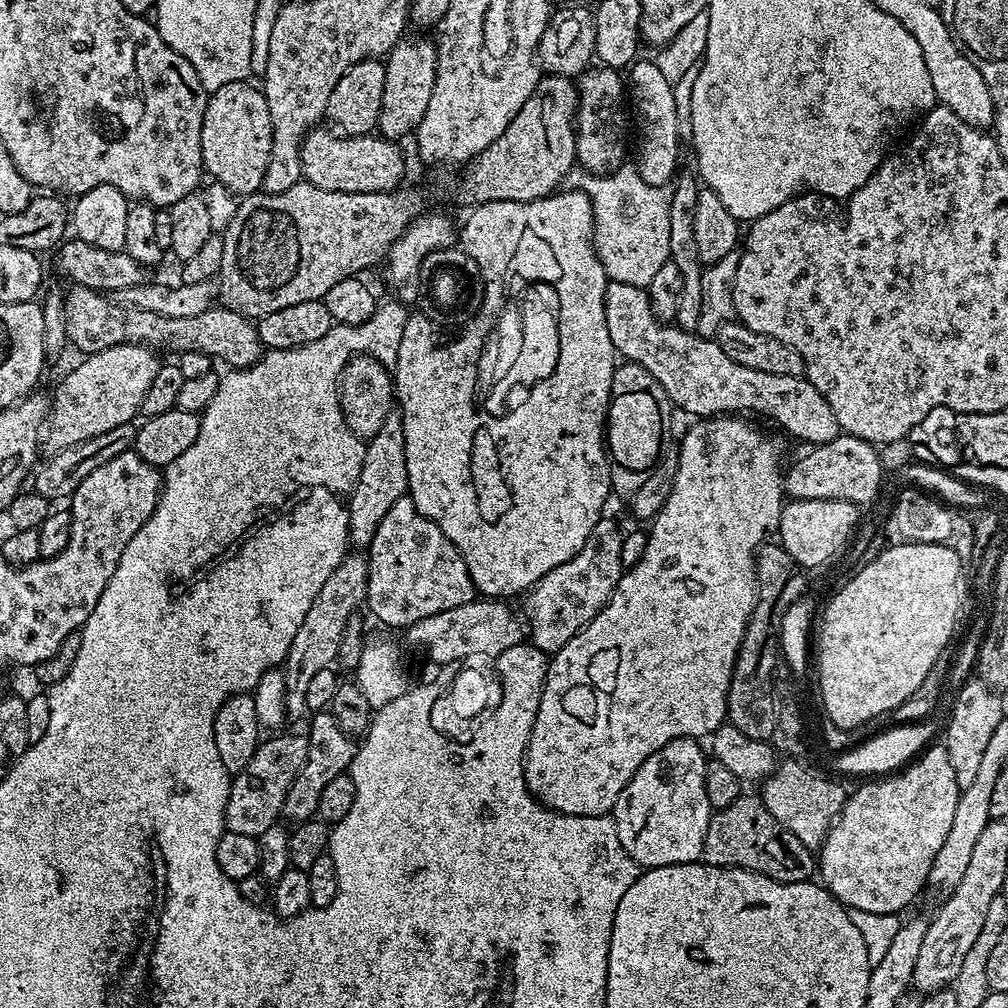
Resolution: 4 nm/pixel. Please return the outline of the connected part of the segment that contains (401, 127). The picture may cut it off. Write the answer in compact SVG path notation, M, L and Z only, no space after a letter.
M409 35L401 38L386 57L386 87L382 90L382 110L378 125L379 135L385 140L399 141L399 136L415 133L422 122L422 114L426 114L426 106L430 106L430 94L434 94L434 78L436 77L436 46L430 39L419 40Z

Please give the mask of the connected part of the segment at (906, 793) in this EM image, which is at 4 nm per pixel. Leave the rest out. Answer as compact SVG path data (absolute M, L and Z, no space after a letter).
M936 742L924 749L915 760L911 761L903 770L895 774L885 775L883 778L872 778L864 784L856 793L849 795L844 801L844 808L840 811L840 817L832 823L831 830L824 844L818 850L818 876L830 895L840 904L849 910L870 910L870 914L900 914L907 904L912 904L916 900L916 895L920 891L925 891L930 874L930 866L934 866L934 857L938 855L938 850L942 847L942 841L946 839L946 833L954 823L954 809L958 806L960 797L960 787L958 781L954 779L954 766L950 766L950 754L943 746L943 743Z

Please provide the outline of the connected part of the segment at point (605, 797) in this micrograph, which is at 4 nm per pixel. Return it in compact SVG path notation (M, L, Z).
M736 414L700 418L693 423L696 425L678 440L680 461L674 486L662 510L658 510L658 514L650 521L652 529L647 529L648 541L642 558L638 558L638 562L620 577L618 586L613 590L604 609L577 636L570 638L566 646L551 653L542 698L538 702L538 714L534 718L528 749L524 755L526 786L544 807L553 808L564 816L609 815L618 802L618 794L622 794L630 778L634 778L638 766L642 766L642 762L646 762L646 758L650 758L654 750L683 736L707 737L725 723L728 715L728 687L732 681L734 662L738 658L744 631L756 605L756 549L771 537L768 536L771 532L773 535L779 529L780 512L786 503L782 475L782 465L785 463L784 448L778 437L755 428L748 420L751 419L741 418Z

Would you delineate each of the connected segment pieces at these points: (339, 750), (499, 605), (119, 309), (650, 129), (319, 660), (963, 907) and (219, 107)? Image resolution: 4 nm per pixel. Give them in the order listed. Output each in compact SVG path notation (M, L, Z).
M331 711L317 712L311 719L312 725L306 729L308 745L306 746L304 764L298 770L298 774L286 794L282 813L285 821L303 822L313 819L318 810L318 798L322 795L325 786L330 783L330 778L347 773L352 767L353 758L356 756L357 741L344 732L342 726L338 726Z
M477 598L454 610L442 610L442 614L430 614L422 622L414 622L406 629L408 640L421 648L436 666L466 658L491 658L525 643L526 624L512 608L507 608L500 598Z
M72 284L64 292L64 318L69 345L80 354L101 352L119 344L147 344L153 350L169 348L173 354L198 350L211 356L213 361L225 360L229 369L248 368L262 355L260 335L249 317L223 306L207 308L194 318L162 318L150 310L111 304L109 297L81 284Z
M643 58L637 59L635 63L627 69L626 72L626 96L630 101L630 112L634 117L634 128L640 131L640 141L635 141L634 148L640 153L636 156L634 167L642 182L646 182L655 188L664 188L669 185L678 171L680 156L676 151L680 148L680 112L676 109L676 92L677 89L662 75L662 70L658 70L655 59Z
M349 554L344 561L326 578L318 598L310 605L310 610L290 642L290 650L285 658L284 673L284 706L289 717L305 715L306 689L315 672L337 663L342 638L352 616L357 615L368 599L368 557L364 554Z
M955 889L946 897L936 917L931 917L926 938L922 938L922 950L918 953L918 966L914 966L912 979L915 991L920 991L920 994L936 994L941 991L939 988L947 989L952 980L958 978L958 970L970 946L974 946L982 931L986 910L994 898L992 892L958 892Z
M239 80L230 82L230 86L222 86L209 95L206 114L202 118L202 162L209 177L213 176L222 187L237 192L237 197L240 198L261 191L270 162L271 145L270 106L266 106L264 93L257 85L255 88L252 82Z

